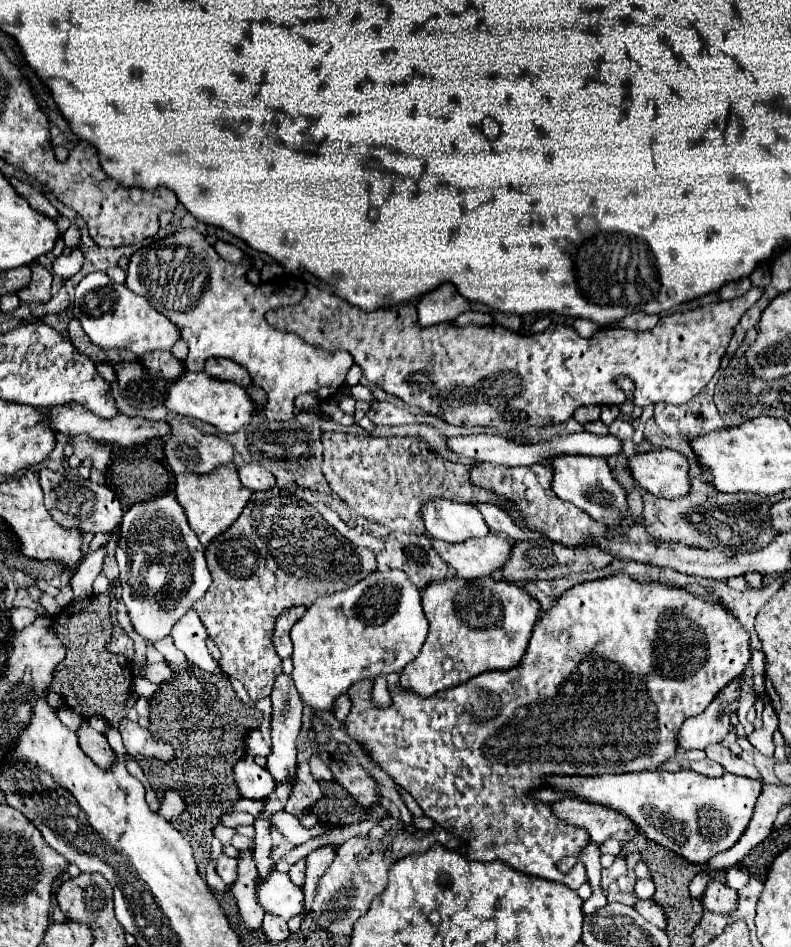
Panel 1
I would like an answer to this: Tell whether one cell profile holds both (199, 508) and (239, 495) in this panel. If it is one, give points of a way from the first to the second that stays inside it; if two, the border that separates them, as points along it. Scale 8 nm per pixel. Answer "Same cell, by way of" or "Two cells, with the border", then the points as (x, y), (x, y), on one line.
Same cell, by way of (220, 500)

